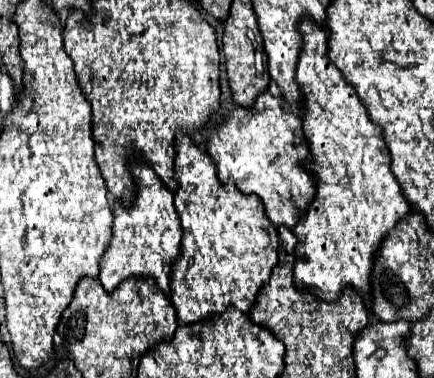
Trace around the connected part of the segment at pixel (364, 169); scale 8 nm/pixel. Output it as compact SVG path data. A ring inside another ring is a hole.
M302 18L302 22L298 22L298 32L302 34L302 50L300 50L300 56L298 56L298 66L296 66L296 82L298 82L298 88L302 90L302 122L304 122L304 134L308 138L308 146L310 146L310 162L306 162L306 168L310 170L310 174L314 174L314 180L316 180L316 194L314 194L314 200L310 202L310 208L306 210L306 218L302 218L302 222L298 222L298 226L294 226L294 234L298 238L298 244L296 244L296 262L294 262L294 284L298 286L308 286L310 292L314 292L320 300L326 300L326 302L334 302L338 298L338 294L346 288L346 286L352 286L354 290L358 290L362 296L364 296L364 304L368 308L368 312L372 310L372 300L370 300L370 272L372 272L372 266L374 266L374 252L378 250L382 238L388 234L388 230L392 226L396 226L396 222L408 214L410 210L410 204L404 200L404 194L402 194L402 188L398 184L398 180L394 178L392 170L390 170L390 152L382 140L382 130L380 126L372 124L370 118L368 118L368 112L364 108L364 104L360 102L356 90L342 78L340 70L334 70L334 64L330 64L330 60L326 58L326 52L328 52L328 36L326 36L326 30L322 26L314 26L314 22L310 22L310 18Z

